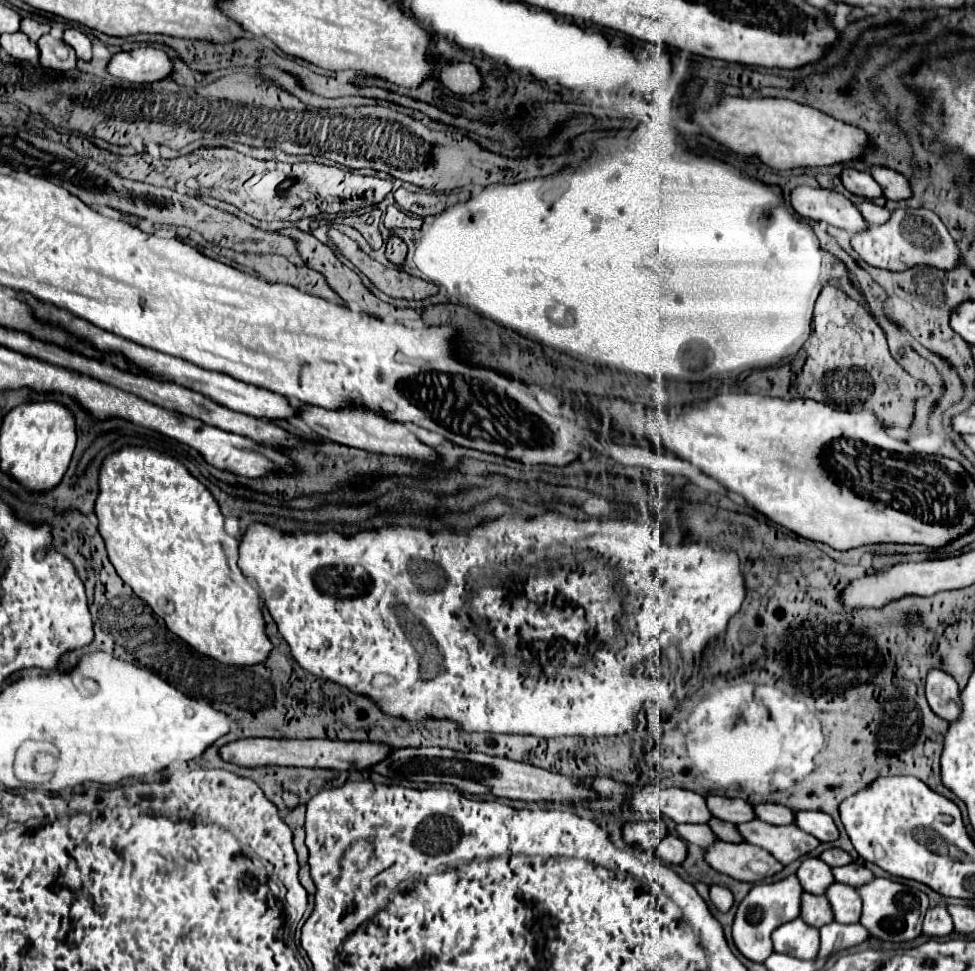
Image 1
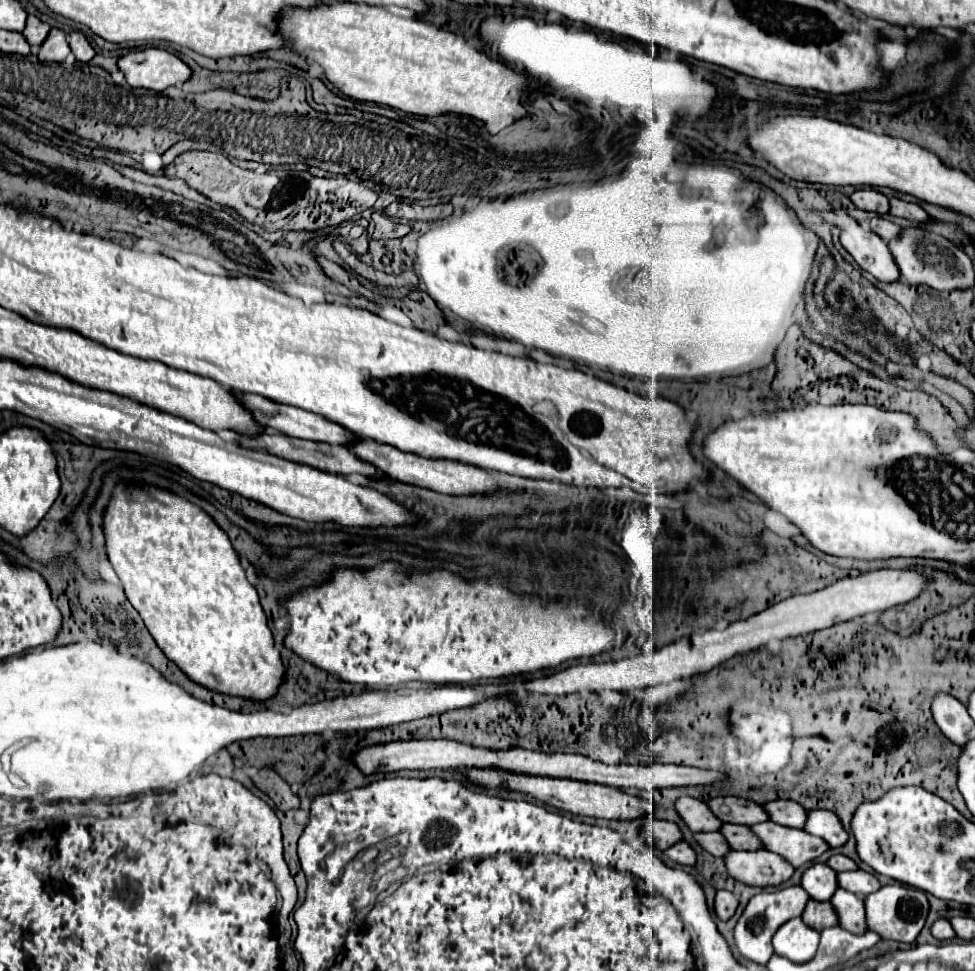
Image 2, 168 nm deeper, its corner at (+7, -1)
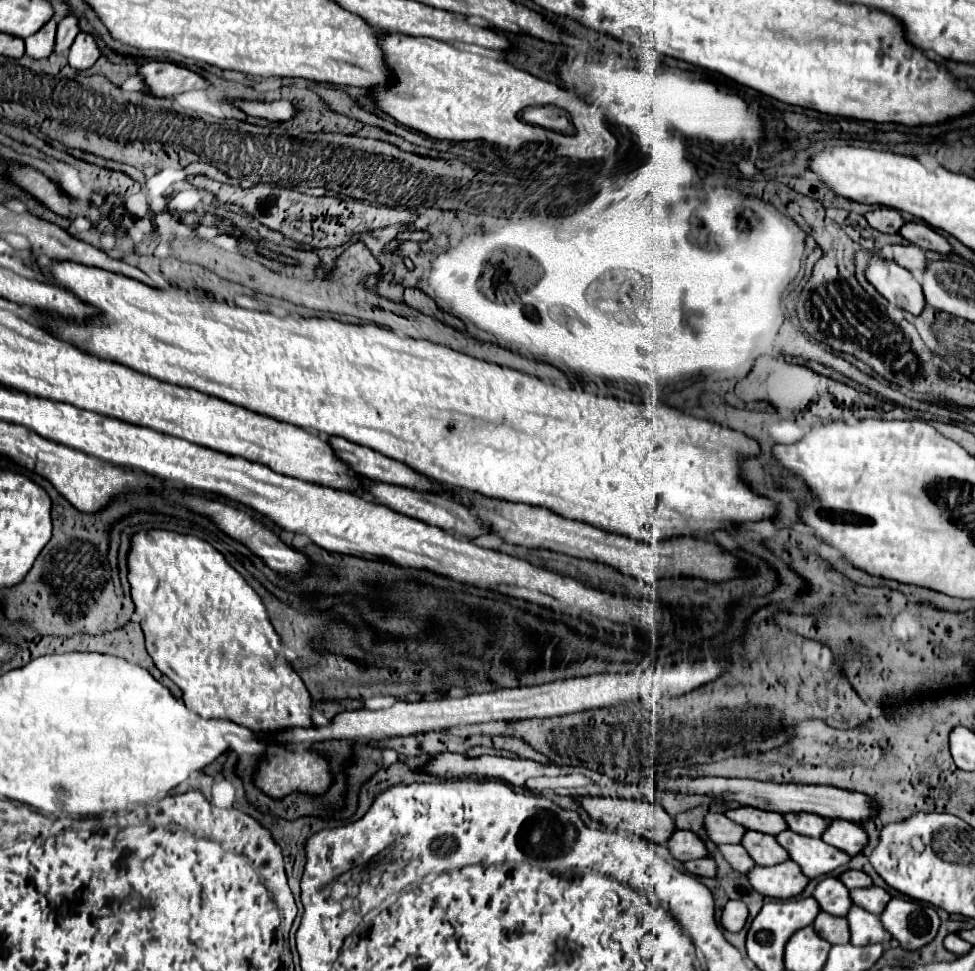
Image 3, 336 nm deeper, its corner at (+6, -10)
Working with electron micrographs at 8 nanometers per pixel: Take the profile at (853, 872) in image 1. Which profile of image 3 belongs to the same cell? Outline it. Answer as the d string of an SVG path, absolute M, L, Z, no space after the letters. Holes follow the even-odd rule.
M868 887L868 889L852 889L850 891L854 905L860 905L862 909L880 915L880 911L884 911L884 907L888 905L888 901L892 899L888 891L880 889L880 887Z

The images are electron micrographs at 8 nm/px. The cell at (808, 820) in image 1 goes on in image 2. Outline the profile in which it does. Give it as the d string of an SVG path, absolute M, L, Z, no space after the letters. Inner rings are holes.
M811 810L807 812L805 832L823 838L831 848L839 848L847 842L847 832L843 830L839 818L831 810Z

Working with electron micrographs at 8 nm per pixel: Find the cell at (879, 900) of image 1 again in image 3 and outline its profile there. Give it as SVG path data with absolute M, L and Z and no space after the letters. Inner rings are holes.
M898 897L886 905L880 921L904 949L920 949L928 945L934 941L940 927L940 917L932 905L912 903Z

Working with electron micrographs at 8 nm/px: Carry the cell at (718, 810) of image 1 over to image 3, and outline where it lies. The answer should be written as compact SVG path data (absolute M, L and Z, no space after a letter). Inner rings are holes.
M738 807L726 811L728 819L734 819L736 823L744 825L746 829L768 833L768 835L778 835L780 831L786 831L788 825L784 823L784 817L774 811L762 811L756 807Z

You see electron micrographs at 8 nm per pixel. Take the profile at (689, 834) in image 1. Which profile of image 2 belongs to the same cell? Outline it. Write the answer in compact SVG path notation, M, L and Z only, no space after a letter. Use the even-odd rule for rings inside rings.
M697 832L695 840L703 850L707 850L717 858L723 858L729 852L729 844L719 832Z

